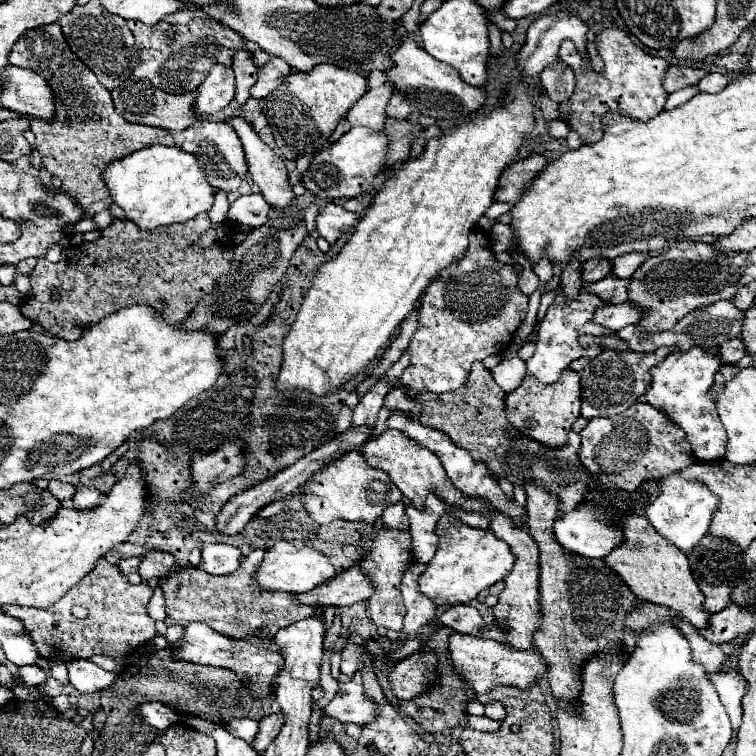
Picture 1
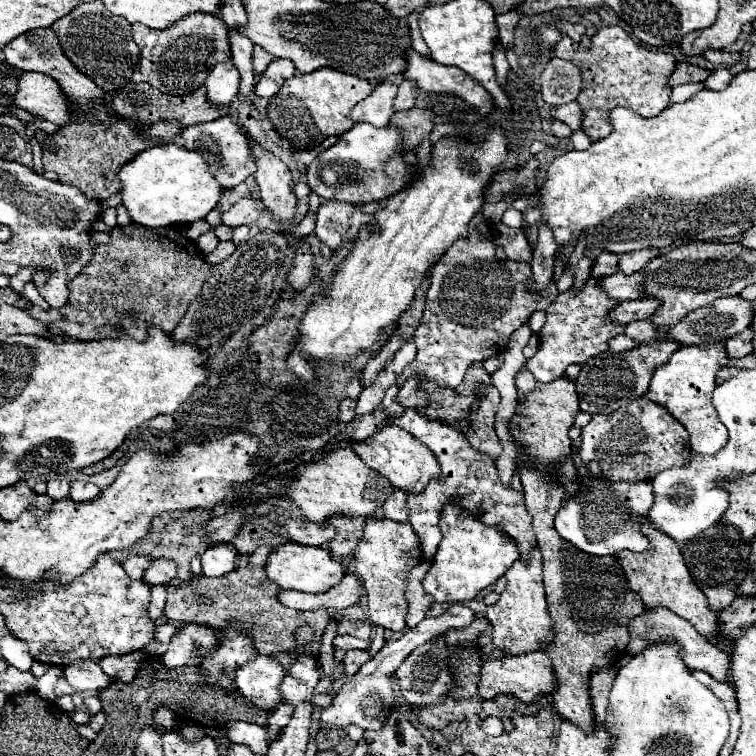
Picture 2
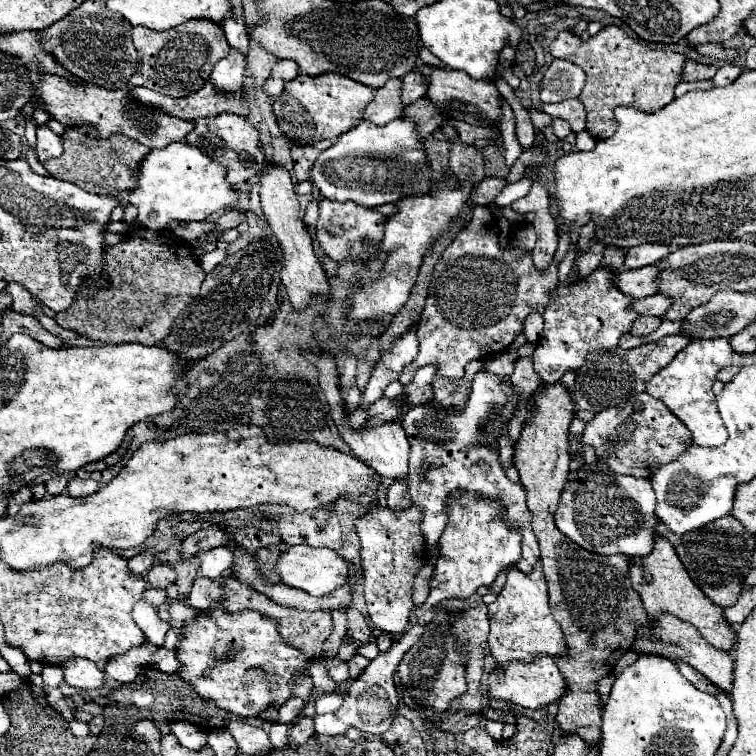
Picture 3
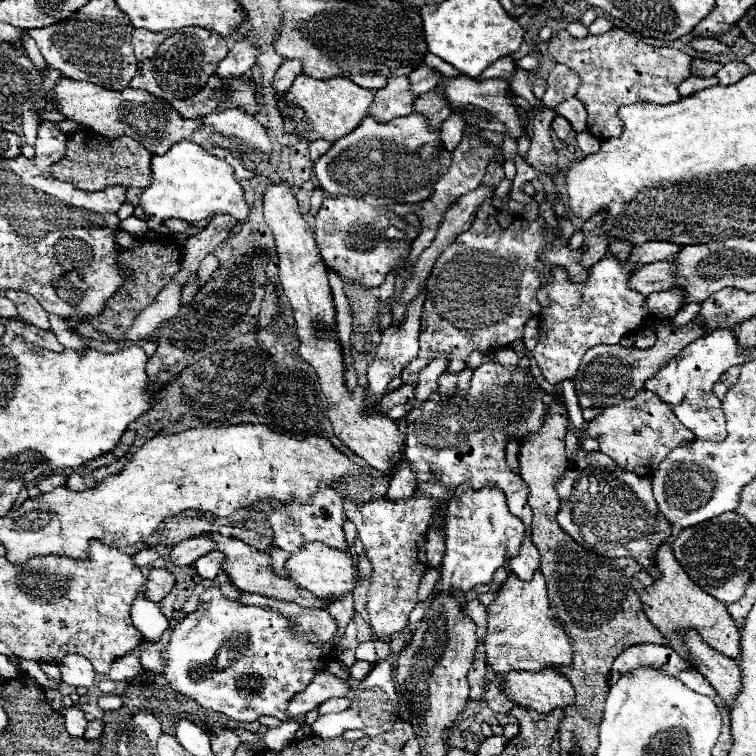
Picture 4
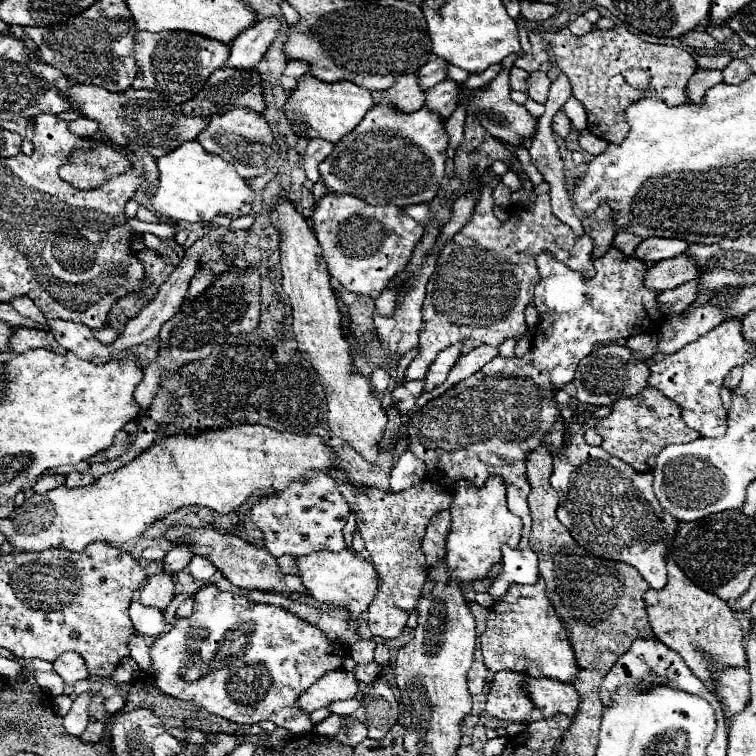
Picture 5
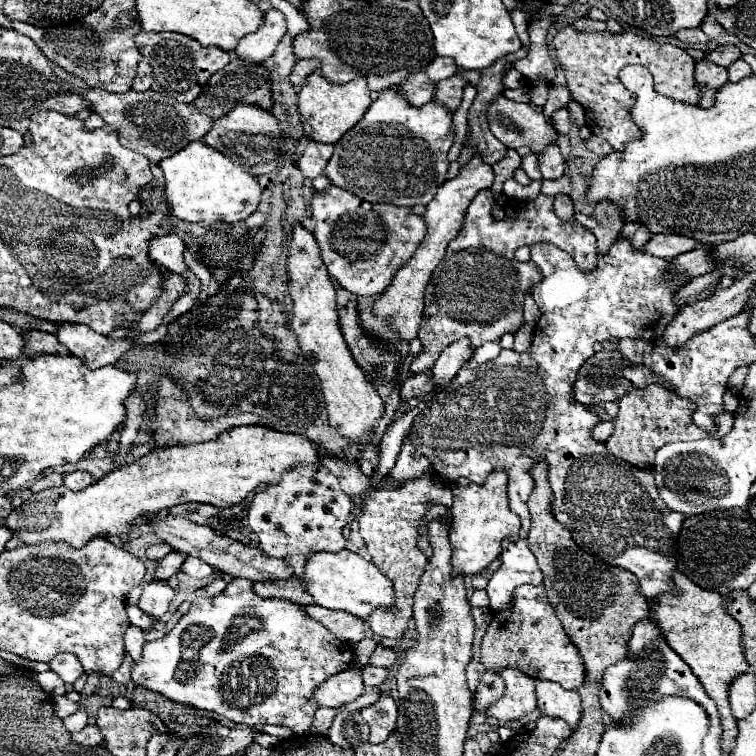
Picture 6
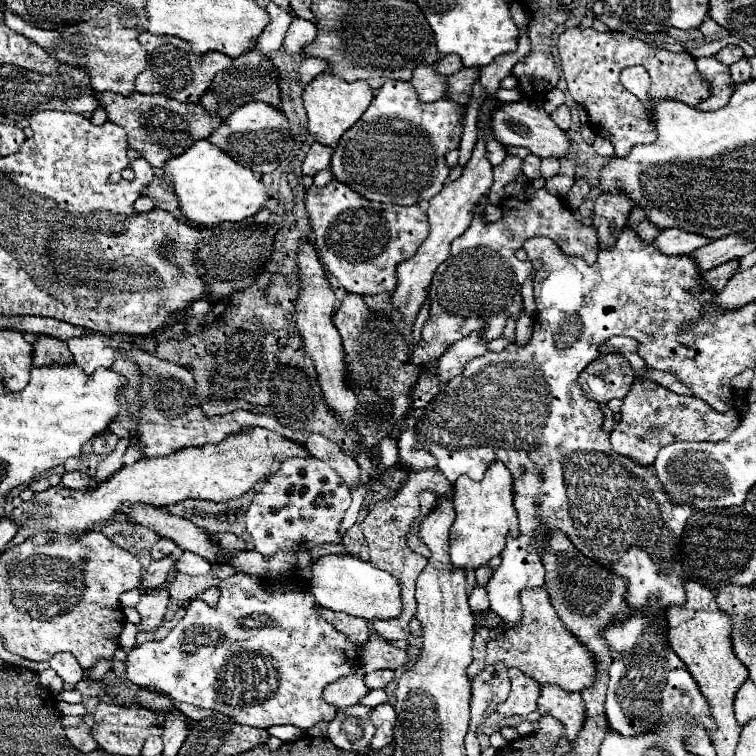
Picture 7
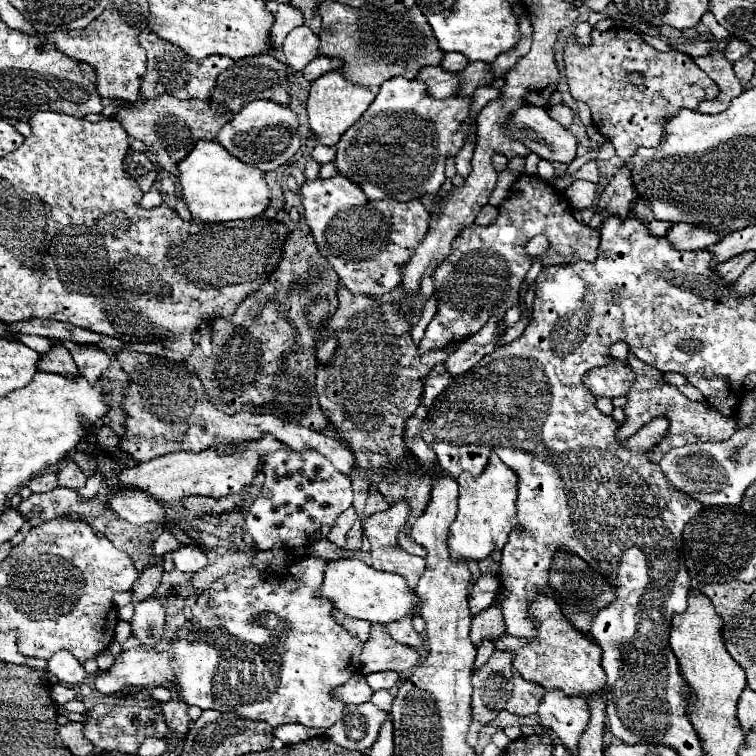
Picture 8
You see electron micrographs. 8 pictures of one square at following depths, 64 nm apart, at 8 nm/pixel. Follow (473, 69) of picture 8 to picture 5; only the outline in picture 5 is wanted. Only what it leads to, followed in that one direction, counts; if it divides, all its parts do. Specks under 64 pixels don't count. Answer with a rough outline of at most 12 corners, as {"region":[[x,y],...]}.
{"region":[[442,80],[426,92],[426,106],[448,118],[460,84]]}

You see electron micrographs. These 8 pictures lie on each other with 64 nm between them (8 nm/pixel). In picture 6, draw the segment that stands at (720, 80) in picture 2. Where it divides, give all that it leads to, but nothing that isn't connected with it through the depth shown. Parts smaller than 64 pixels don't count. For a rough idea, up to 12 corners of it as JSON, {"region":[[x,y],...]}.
{"region":[[740,58],[728,68],[730,82],[750,76],[750,66]]}

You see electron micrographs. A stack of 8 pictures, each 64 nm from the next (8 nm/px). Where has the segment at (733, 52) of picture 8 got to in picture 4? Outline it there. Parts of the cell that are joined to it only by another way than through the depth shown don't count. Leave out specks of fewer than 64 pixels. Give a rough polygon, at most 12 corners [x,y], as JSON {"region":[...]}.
{"region":[[692,60],[692,76],[714,76],[720,62]]}

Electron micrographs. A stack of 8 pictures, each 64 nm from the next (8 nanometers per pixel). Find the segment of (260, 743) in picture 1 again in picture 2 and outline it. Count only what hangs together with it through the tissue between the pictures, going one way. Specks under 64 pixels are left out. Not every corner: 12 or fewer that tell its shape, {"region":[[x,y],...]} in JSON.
{"region":[[280,704],[266,726],[270,740],[288,724],[292,708]]}

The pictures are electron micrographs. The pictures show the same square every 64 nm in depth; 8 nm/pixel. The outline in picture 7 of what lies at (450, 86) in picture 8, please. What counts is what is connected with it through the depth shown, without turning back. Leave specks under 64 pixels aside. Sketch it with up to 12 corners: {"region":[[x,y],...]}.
{"region":[[418,66],[410,84],[420,100],[444,98],[448,78]]}

